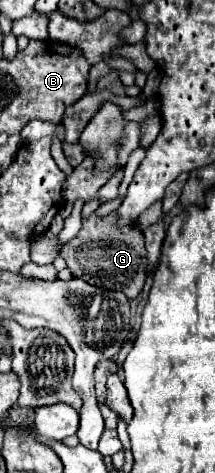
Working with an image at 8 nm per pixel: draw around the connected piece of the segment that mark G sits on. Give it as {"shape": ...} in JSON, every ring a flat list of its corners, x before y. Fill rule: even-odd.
{"shape":[[93,212,85,216,79,234,63,246,61,256,65,258,67,268,75,278,105,290,121,290,129,300,137,298,147,278,149,262,143,232,135,224,117,228,117,212,107,216,97,216]]}

